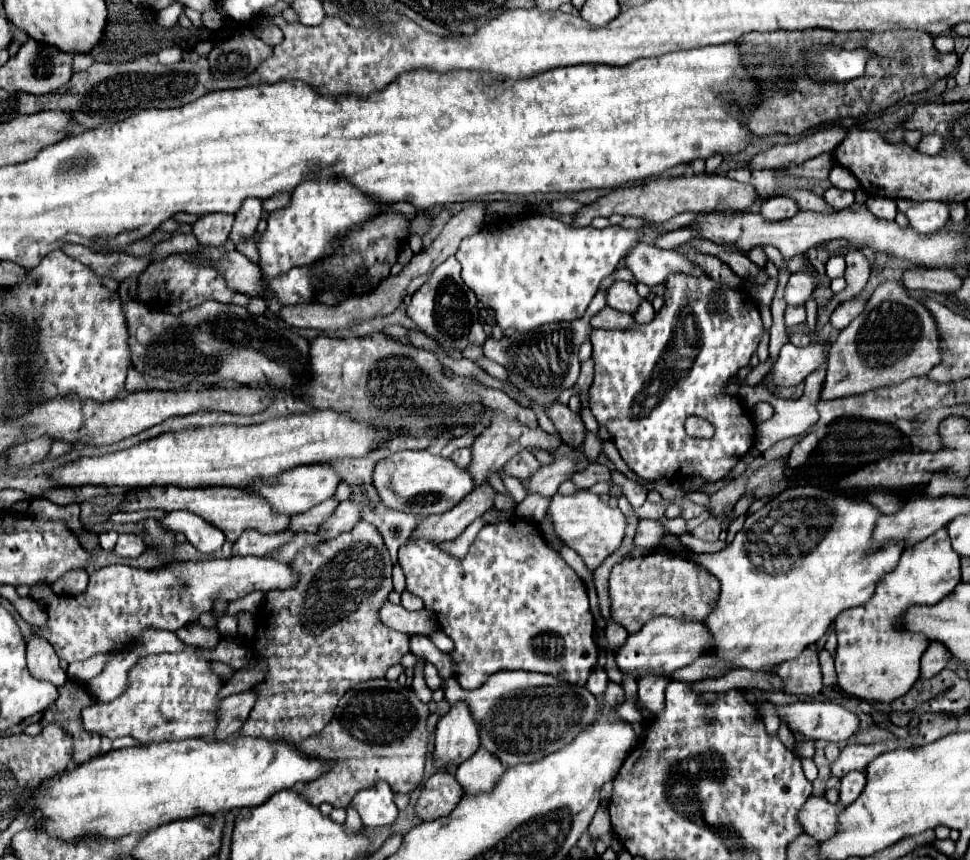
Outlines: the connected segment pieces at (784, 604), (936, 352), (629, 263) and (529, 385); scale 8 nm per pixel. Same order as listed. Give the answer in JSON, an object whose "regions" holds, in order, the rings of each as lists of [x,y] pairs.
{"regions":[[[[790,487],[786,491],[782,491],[778,497],[774,497],[768,505],[764,505],[760,511],[752,513],[750,517],[746,517],[744,527],[736,533],[734,541],[718,551],[718,553],[702,553],[702,555],[692,555],[692,559],[696,563],[700,563],[708,573],[712,573],[718,581],[720,581],[720,599],[716,603],[716,609],[704,619],[704,623],[710,627],[710,633],[714,635],[714,653],[732,661],[732,667],[746,667],[750,671],[762,671],[770,665],[778,665],[782,661],[794,659],[800,655],[800,651],[812,643],[816,643],[826,629],[830,627],[830,623],[840,615],[840,611],[852,609],[852,607],[860,607],[864,603],[868,603],[876,591],[876,583],[882,579],[882,575],[892,573],[898,567],[898,561],[902,557],[902,543],[900,541],[888,541],[884,547],[874,547],[874,527],[876,521],[882,517],[880,509],[874,507],[868,501],[856,501],[852,497],[846,497],[842,493],[834,493],[834,491],[826,491],[822,487]]],[[[884,281],[874,289],[866,309],[830,345],[828,373],[820,397],[836,399],[894,385],[902,379],[926,375],[940,361],[940,331],[934,315],[908,293],[902,281]]],[[[640,243],[630,255],[626,257],[626,267],[634,273],[638,283],[646,283],[648,287],[662,285],[668,281],[670,275],[688,275],[688,277],[702,277],[704,269],[690,261],[686,255],[678,251],[664,251],[658,247],[650,247]]],[[[586,313],[582,319],[576,319],[574,323],[550,323],[546,327],[540,327],[538,331],[530,335],[512,335],[512,337],[502,337],[502,339],[492,339],[488,337],[484,343],[484,355],[500,365],[506,367],[510,381],[516,383],[516,387],[526,393],[534,403],[534,411],[540,421],[540,429],[546,431],[548,435],[558,435],[554,423],[542,413],[542,407],[548,403],[554,403],[560,391],[570,389],[580,373],[580,363],[578,363],[578,347],[582,339],[592,331],[590,327],[590,313]]]]}

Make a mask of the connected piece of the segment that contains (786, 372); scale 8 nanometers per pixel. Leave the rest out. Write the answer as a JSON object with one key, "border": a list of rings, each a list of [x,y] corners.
{"border":[[[786,343],[780,350],[780,357],[774,365],[772,381],[776,387],[780,385],[798,385],[802,383],[812,371],[820,369],[820,365],[826,361],[826,355],[822,351],[822,345],[811,343],[807,347],[796,347],[792,343]]]}

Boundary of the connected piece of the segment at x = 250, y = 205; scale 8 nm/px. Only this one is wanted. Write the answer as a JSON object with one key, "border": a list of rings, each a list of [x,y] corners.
{"border":[[[254,197],[246,199],[242,203],[240,211],[236,213],[236,221],[234,221],[230,239],[234,243],[240,243],[240,241],[252,237],[256,233],[256,227],[258,227],[258,221],[260,221],[260,213],[262,213],[262,201],[254,199]]]}

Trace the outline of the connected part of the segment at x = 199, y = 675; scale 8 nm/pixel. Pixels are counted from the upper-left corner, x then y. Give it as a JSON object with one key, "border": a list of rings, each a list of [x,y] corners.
{"border":[[[184,645],[180,653],[158,653],[140,659],[130,669],[126,691],[120,697],[108,703],[94,703],[82,711],[84,731],[108,739],[130,735],[140,745],[212,735],[218,725],[218,701],[224,681],[198,651],[202,649]]]}

